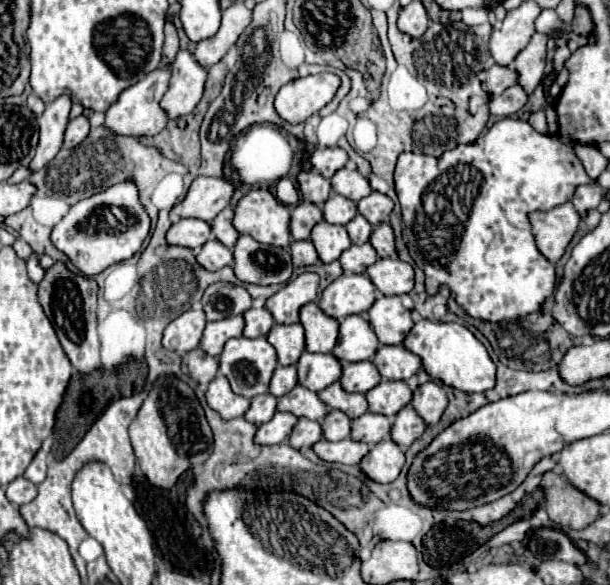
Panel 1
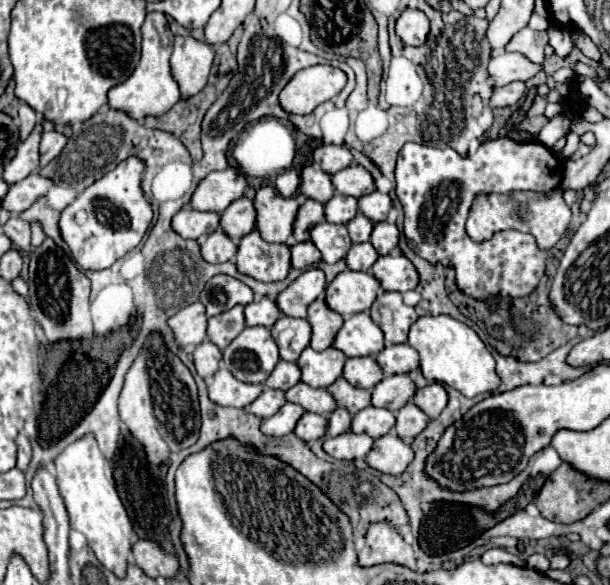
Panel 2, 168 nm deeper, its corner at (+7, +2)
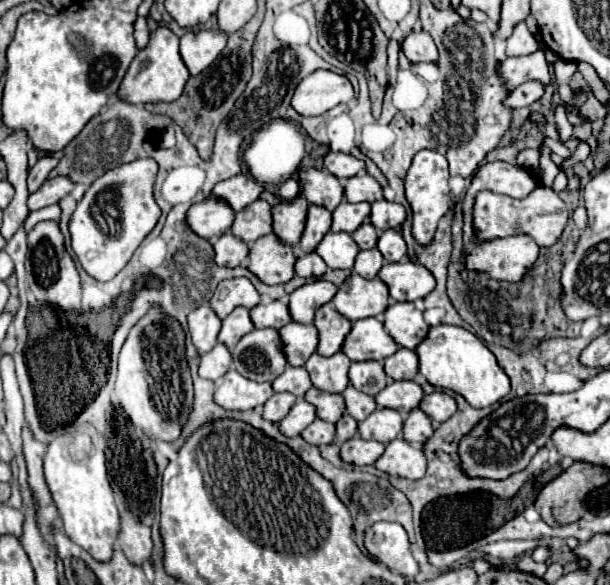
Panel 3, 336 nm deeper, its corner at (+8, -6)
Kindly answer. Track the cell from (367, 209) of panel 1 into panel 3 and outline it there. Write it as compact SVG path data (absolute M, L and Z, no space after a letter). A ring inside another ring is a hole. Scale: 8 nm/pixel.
M379 200L379 202L373 202L371 206L373 206L373 210L371 210L371 216L369 216L369 222L379 232L383 232L387 228L401 228L401 224L407 218L405 208L401 204L397 204L397 202Z

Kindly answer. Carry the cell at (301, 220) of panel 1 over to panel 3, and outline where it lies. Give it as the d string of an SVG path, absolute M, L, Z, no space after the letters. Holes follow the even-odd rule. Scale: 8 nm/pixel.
M311 206L299 248L303 252L313 252L323 240L323 236L329 232L329 228L331 228L331 212L321 206Z

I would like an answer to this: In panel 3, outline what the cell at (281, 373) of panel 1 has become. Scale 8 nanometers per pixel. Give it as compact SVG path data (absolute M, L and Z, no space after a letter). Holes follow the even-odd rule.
M287 366L281 376L273 380L273 390L275 392L291 392L295 396L305 396L305 392L311 388L311 378L305 368L295 368Z

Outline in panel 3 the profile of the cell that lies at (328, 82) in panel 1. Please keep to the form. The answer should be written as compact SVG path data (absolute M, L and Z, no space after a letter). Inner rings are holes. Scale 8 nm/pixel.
M317 70L297 86L293 94L293 108L303 116L319 116L337 104L353 98L353 86L343 74L331 70Z

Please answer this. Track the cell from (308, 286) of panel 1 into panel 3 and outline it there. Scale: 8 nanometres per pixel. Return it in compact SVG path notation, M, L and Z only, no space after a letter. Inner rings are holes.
M315 280L315 282L303 284L291 294L291 302L289 302L291 318L301 324L311 324L315 310L331 302L335 294L337 294L337 286L327 280Z

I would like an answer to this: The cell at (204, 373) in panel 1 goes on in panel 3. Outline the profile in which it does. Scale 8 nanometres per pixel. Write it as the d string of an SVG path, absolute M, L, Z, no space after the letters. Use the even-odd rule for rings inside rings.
M217 344L213 350L209 350L207 354L201 356L201 366L199 366L199 376L201 378L209 378L209 380L219 380L221 376L227 374L227 370L231 368L231 352L225 344Z

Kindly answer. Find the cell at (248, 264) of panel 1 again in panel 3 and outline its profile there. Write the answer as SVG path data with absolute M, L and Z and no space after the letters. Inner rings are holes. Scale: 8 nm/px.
M275 234L261 236L251 244L249 270L265 284L283 284L295 276L293 248L281 242Z

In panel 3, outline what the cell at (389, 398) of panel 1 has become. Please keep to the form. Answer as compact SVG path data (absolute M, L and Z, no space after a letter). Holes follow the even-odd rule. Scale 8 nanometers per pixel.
M407 380L407 382L391 382L387 384L377 396L377 406L379 408L393 408L393 410L399 410L403 412L403 418L419 406L423 398L423 388L413 382L413 380Z

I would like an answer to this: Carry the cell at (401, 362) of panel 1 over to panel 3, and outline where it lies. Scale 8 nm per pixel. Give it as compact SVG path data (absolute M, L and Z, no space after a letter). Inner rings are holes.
M399 348L393 356L385 360L385 372L393 380L413 380L419 372L419 360L415 350Z

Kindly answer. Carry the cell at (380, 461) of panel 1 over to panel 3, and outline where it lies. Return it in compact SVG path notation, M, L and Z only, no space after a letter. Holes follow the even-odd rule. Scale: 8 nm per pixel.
M395 438L393 442L387 444L385 454L375 462L375 468L383 470L391 476L417 480L417 478L425 476L427 460L419 446L413 446L403 438Z

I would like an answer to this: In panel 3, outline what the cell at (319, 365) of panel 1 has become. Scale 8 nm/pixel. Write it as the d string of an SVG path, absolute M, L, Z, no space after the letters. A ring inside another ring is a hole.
M315 352L307 360L305 370L309 372L315 388L321 388L325 392L343 392L349 386L349 378L347 378L349 364L351 360L343 352L337 352L329 358Z

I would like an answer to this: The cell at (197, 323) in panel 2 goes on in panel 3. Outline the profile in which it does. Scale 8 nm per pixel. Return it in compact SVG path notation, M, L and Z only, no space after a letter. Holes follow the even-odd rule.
M201 304L189 314L189 332L199 354L209 352L217 344L217 334L221 330L221 320L209 304Z

